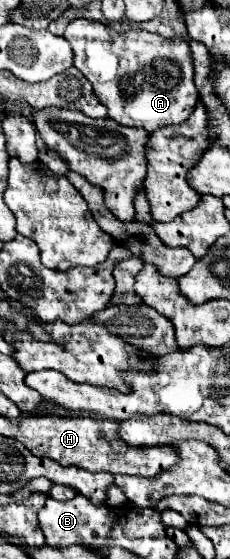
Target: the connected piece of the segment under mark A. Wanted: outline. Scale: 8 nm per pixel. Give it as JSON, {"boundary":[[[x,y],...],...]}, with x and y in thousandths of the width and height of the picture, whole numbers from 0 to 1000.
{"boundary":[[[313,38],[278,66],[322,88],[330,123],[400,148],[417,174],[504,220],[617,227],[661,238],[696,227],[809,216],[843,199],[870,170],[843,152],[817,70],[730,70],[600,52],[504,59],[426,38]]]}

